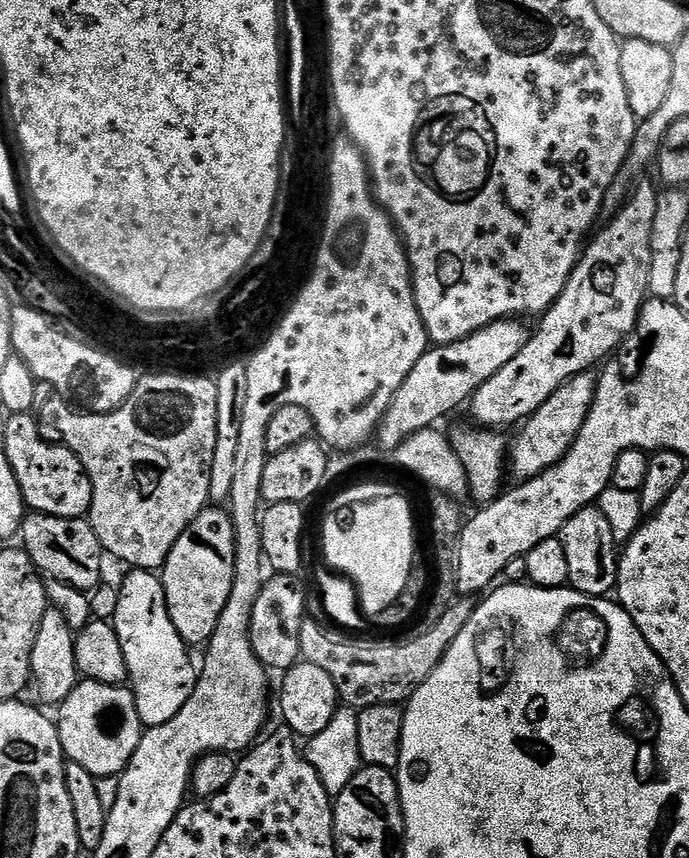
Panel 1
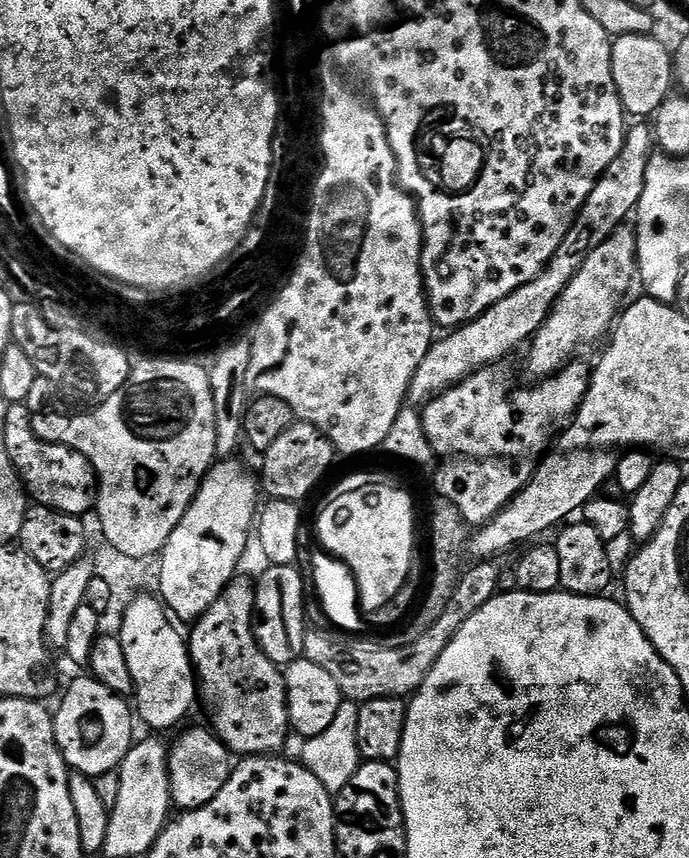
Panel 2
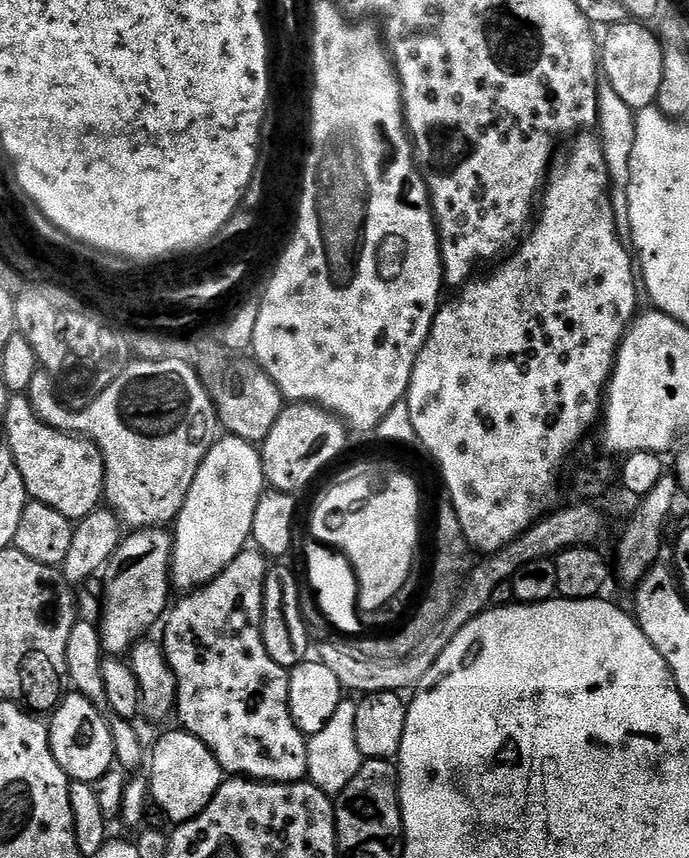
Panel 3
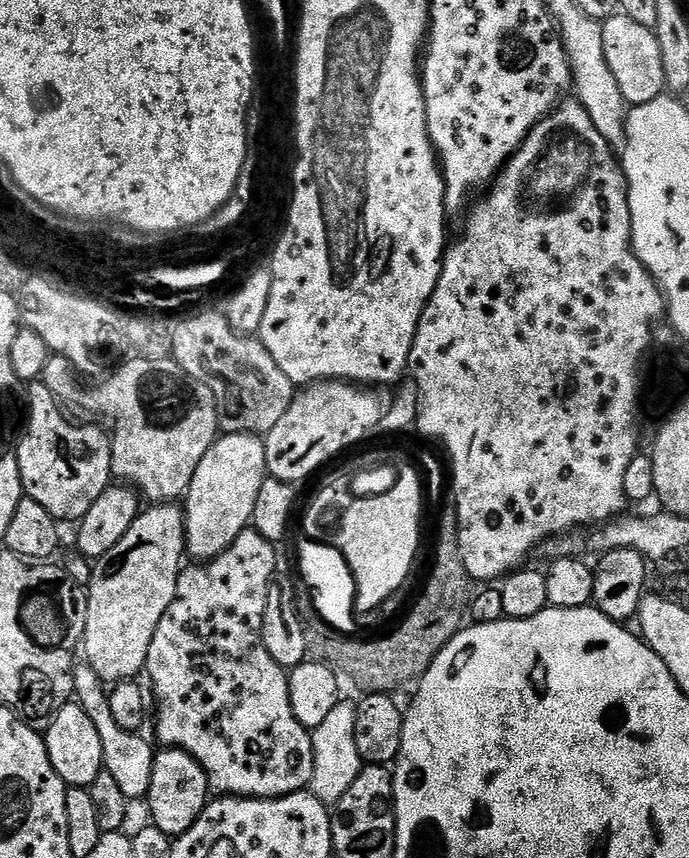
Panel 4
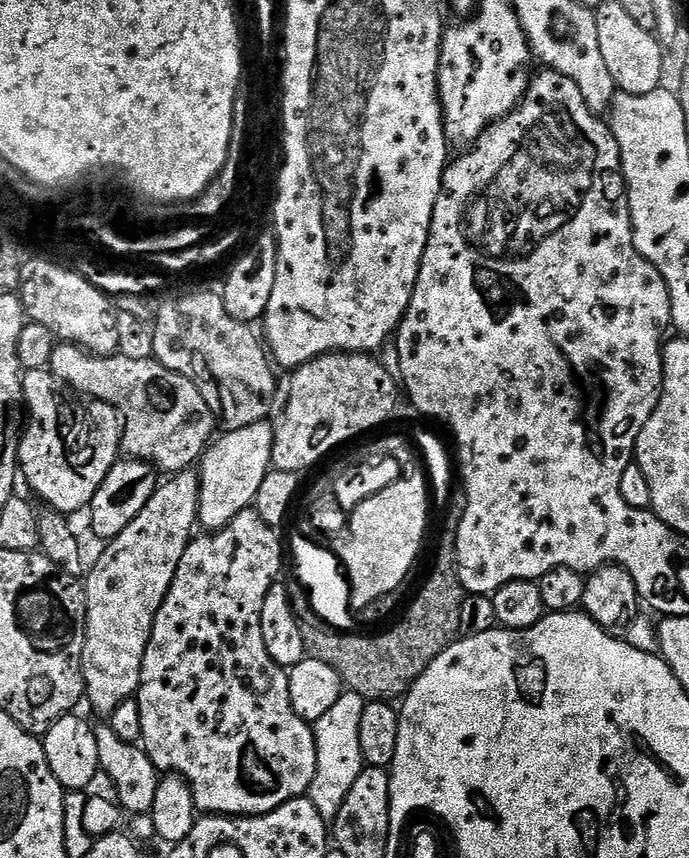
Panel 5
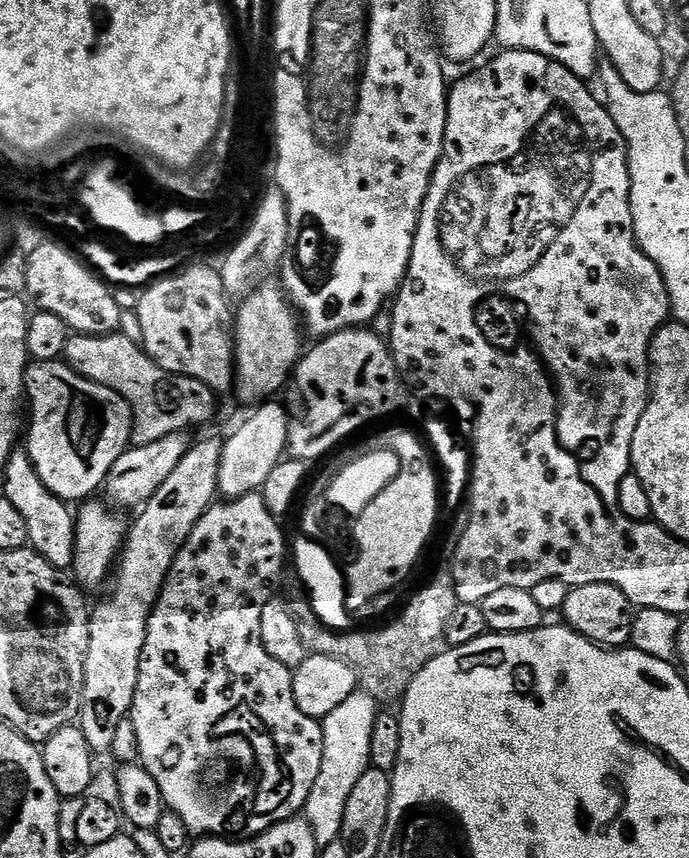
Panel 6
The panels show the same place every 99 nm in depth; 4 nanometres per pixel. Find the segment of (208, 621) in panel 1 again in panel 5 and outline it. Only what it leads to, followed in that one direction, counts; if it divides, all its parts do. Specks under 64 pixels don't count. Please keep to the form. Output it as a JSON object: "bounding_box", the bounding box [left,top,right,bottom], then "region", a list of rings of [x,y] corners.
{"bounding_box":[198,423,274,530],"region":[[[271,423],[251,424],[242,430],[225,431],[224,437],[213,439],[208,445],[202,459],[198,464],[200,478],[200,515],[201,525],[208,530],[215,530],[229,524],[235,516],[242,514],[242,510],[253,507],[258,494],[258,486],[262,486],[262,478],[272,468],[272,438],[274,428]]]}

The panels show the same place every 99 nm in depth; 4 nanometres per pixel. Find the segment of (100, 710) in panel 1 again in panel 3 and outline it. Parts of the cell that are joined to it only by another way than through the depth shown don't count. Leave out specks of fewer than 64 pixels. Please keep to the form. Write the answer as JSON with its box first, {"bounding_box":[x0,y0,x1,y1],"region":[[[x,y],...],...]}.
{"bounding_box":[48,691,116,785],"region":[[[69,691],[56,705],[50,716],[48,737],[50,750],[69,781],[77,780],[93,785],[98,778],[102,778],[102,774],[106,774],[106,770],[116,764],[114,738],[110,734],[108,716],[99,712],[94,702],[78,691]]]}

